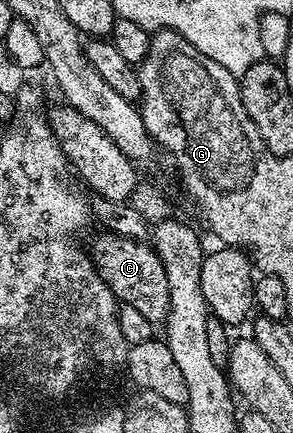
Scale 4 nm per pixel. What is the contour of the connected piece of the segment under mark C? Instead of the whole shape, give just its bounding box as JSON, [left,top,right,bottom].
[91,233,169,325]

